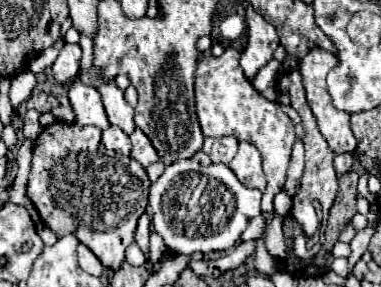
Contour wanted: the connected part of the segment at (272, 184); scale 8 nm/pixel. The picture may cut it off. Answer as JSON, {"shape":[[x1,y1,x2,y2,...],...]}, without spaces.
{"shape":[[227,48,219,58,201,56,195,72,195,102,197,116,205,136,235,136,239,142,249,142,257,146,263,156,263,172,267,176,267,188,263,190,263,214,273,214,273,196,283,190,287,168,291,160,291,150,295,144,295,124,281,110,277,102,261,96,255,86,245,78,239,66,239,52]]}

